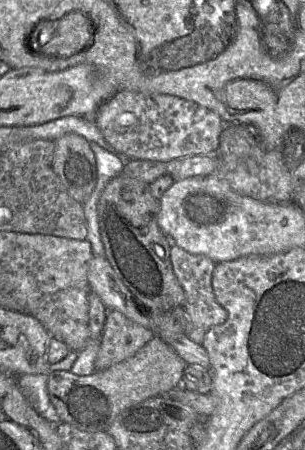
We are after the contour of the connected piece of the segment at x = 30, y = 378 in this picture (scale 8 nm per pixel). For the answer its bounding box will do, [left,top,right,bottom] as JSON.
[17,374,60,424]

